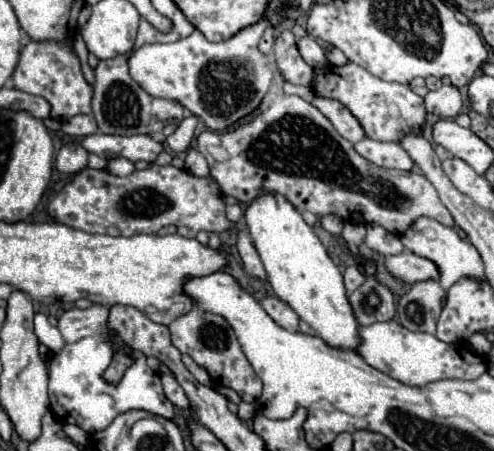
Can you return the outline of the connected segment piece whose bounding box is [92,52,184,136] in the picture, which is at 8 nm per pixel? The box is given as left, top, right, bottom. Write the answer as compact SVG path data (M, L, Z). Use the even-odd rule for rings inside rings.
M132 52L124 56L116 56L112 60L102 60L96 68L96 86L94 86L94 98L92 98L92 112L98 122L98 130L102 134L112 136L134 136L134 134L150 134L150 122L152 118L158 122L168 122L174 114L176 124L184 120L184 108L172 100L162 100L150 96L146 90L140 88L140 84L130 76L128 72L128 58Z

